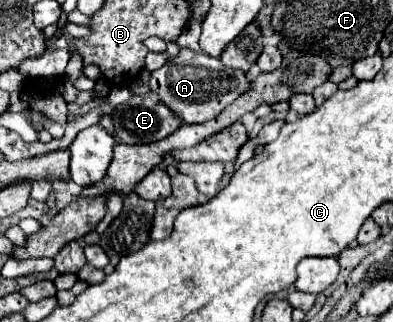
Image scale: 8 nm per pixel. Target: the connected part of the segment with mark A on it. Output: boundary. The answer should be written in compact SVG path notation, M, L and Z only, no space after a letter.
M184 49L178 57L170 59L164 67L150 73L150 89L156 91L172 111L180 113L184 123L204 123L214 119L224 107L234 103L240 95L250 89L250 79L246 73L226 67L220 59L208 57L206 53L194 53Z

